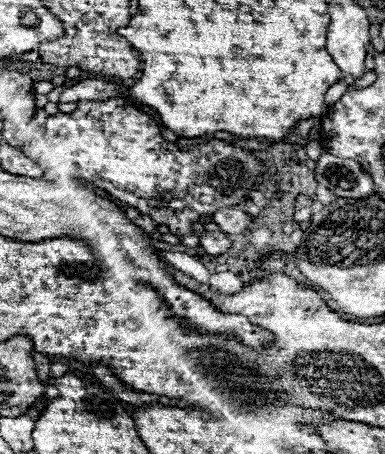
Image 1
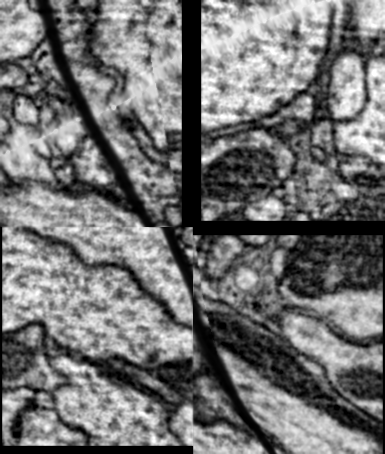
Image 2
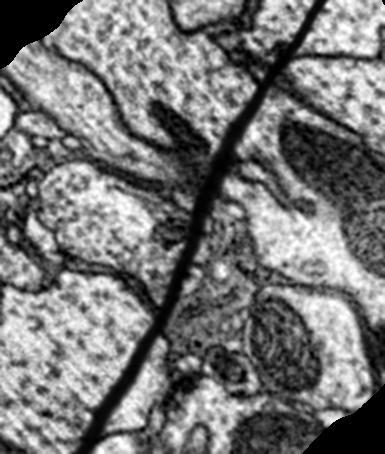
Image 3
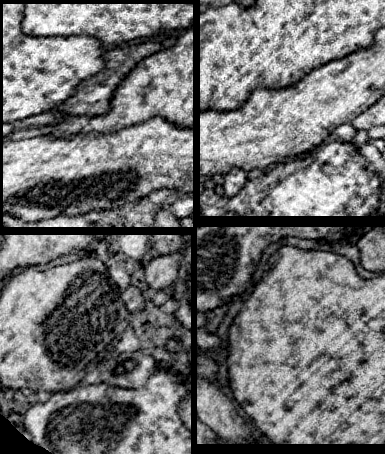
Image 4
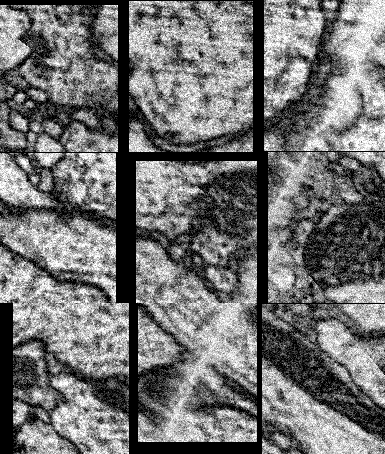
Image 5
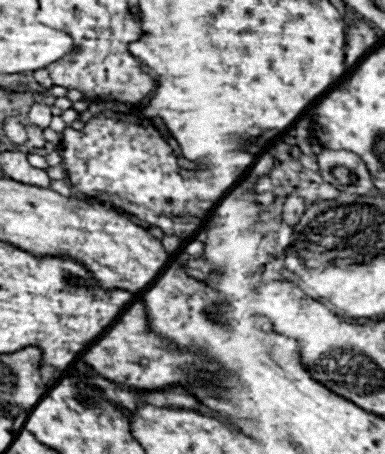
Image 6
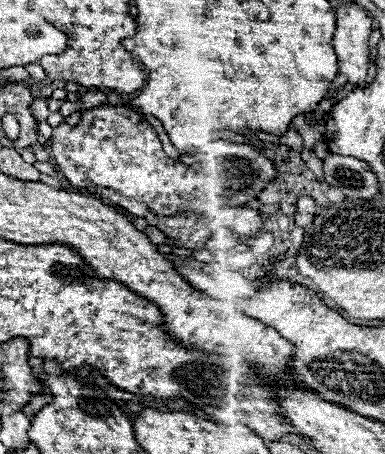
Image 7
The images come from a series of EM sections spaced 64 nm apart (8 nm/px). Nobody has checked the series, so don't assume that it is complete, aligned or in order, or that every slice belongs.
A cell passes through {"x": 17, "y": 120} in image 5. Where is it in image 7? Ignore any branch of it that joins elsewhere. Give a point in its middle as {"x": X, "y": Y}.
{"x": 39, "y": 109}

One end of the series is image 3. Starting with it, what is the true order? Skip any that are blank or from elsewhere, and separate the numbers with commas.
3, 1, 7, 6, 4, 2, 5

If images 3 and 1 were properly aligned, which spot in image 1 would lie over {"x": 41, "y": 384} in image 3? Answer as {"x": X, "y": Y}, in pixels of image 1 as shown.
{"x": 213, "y": 2}

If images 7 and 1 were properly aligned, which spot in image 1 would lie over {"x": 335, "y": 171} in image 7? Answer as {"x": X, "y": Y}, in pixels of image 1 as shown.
{"x": 331, "y": 173}

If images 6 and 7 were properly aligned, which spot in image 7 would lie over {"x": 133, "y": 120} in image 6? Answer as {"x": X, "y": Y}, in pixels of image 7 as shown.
{"x": 124, "y": 114}

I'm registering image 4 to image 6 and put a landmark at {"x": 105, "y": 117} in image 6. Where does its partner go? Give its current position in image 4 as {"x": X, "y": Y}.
{"x": 371, "y": 210}

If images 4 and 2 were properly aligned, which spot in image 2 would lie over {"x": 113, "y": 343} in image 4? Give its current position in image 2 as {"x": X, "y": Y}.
{"x": 351, "y": 201}

